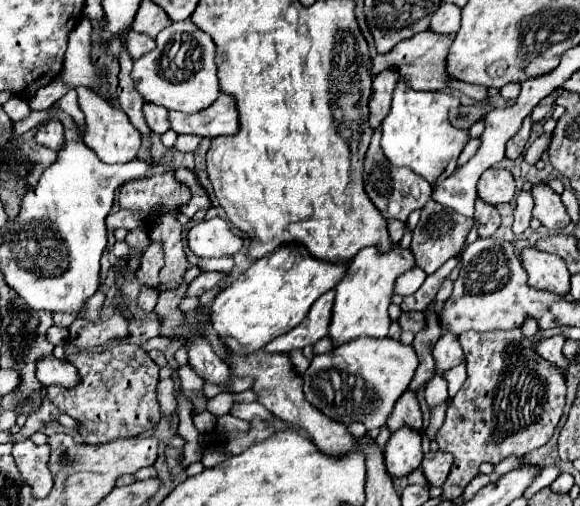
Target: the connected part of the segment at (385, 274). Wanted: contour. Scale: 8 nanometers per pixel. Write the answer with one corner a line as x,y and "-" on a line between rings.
392,243
388,251
380,251
378,247
364,247
352,259
344,279
336,285
336,301
332,307
330,321
330,337
336,345
356,339
360,335
368,337
386,337
392,319
388,317
388,307
394,297
396,279
410,271
416,265
412,249
404,249
398,243

